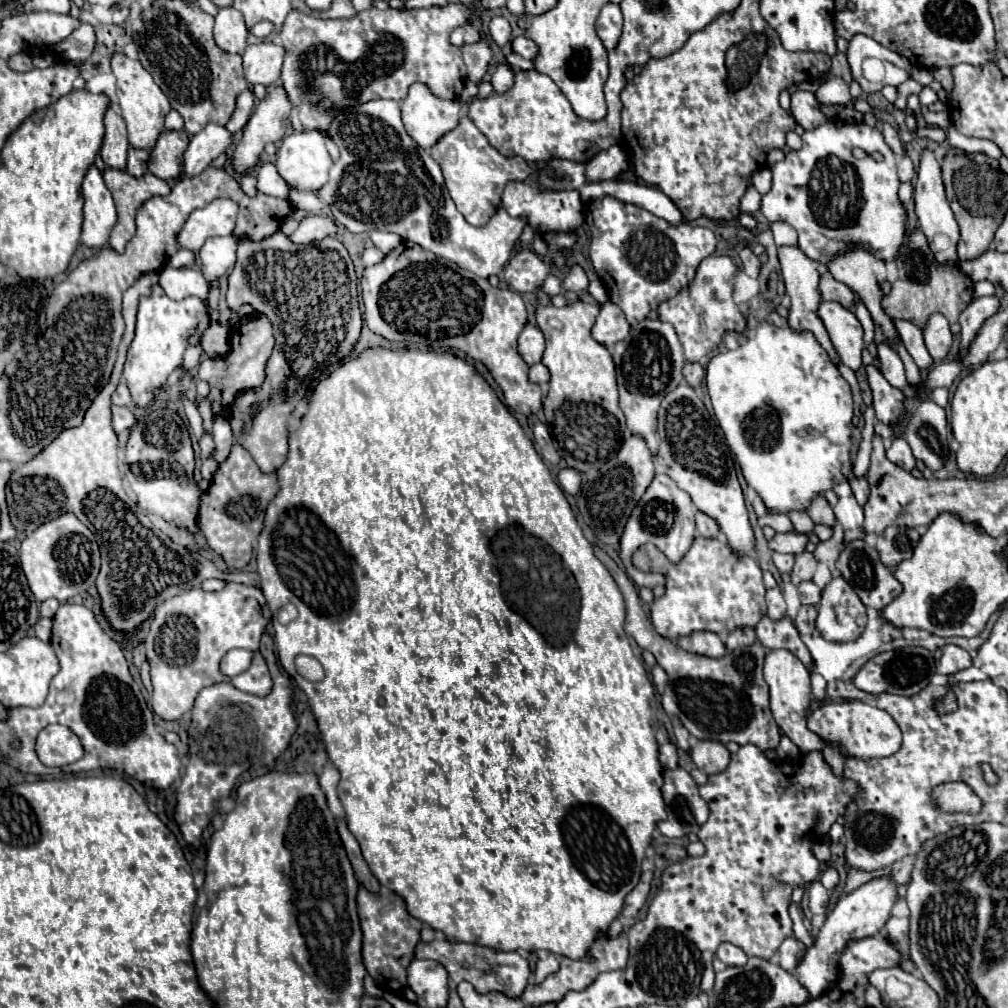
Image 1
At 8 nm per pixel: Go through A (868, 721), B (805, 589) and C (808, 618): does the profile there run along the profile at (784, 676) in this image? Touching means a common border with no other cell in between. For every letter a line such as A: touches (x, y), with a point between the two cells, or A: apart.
A: touches (812, 730)
B: apart
C: apart

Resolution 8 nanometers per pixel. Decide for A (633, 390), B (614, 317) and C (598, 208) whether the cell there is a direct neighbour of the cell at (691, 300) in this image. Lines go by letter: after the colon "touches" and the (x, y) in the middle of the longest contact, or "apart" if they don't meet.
A: touches (676, 333)
B: apart
C: touches (684, 286)

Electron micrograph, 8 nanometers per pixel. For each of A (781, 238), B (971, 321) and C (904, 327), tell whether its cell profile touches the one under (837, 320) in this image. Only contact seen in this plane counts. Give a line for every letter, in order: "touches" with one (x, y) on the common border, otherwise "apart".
A: apart
B: apart
C: apart

